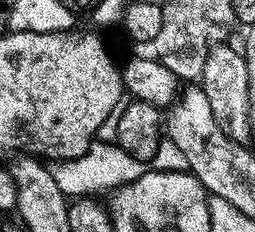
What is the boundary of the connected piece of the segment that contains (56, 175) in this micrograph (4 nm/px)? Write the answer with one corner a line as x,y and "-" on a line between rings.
167,136
161,137
157,153
154,154
154,158
148,161
134,159
132,155
122,152
121,148
113,141
99,142
99,140
93,140
82,155
72,158
57,157
51,159
47,165
50,170
50,178
57,183
58,190
62,190
65,197
68,198
84,198
93,194
100,194
96,192
104,190
110,192
119,188
121,184
128,184
148,172
189,171
189,164
185,155
178,145
174,144

